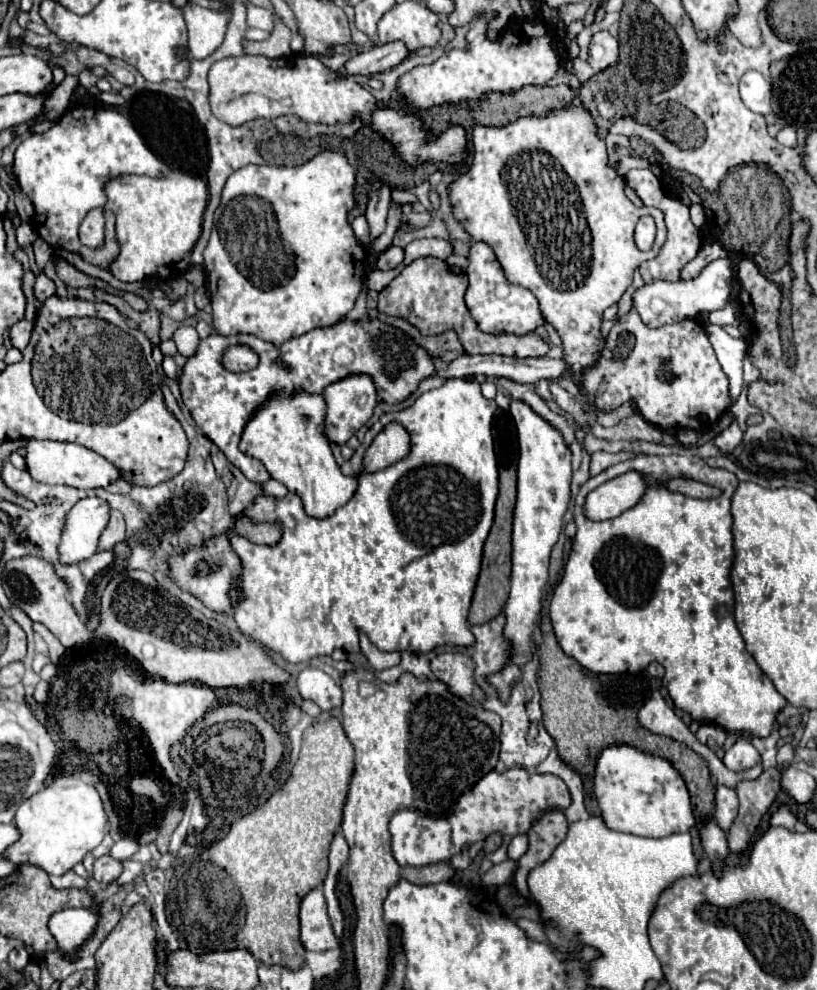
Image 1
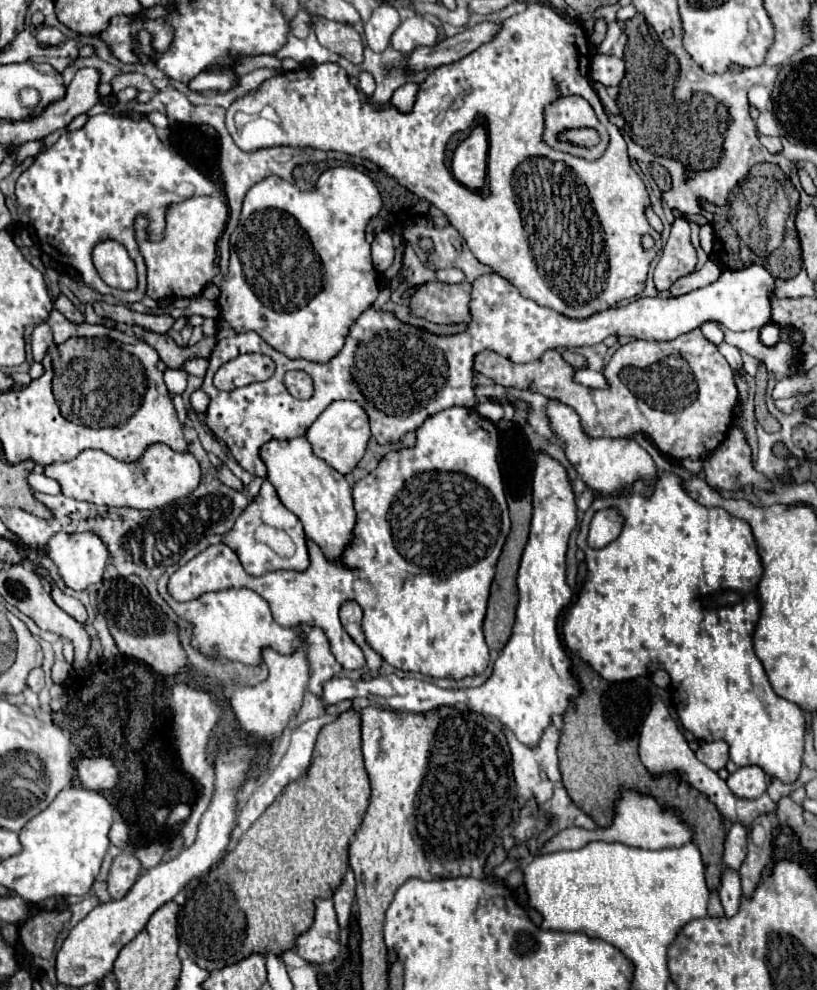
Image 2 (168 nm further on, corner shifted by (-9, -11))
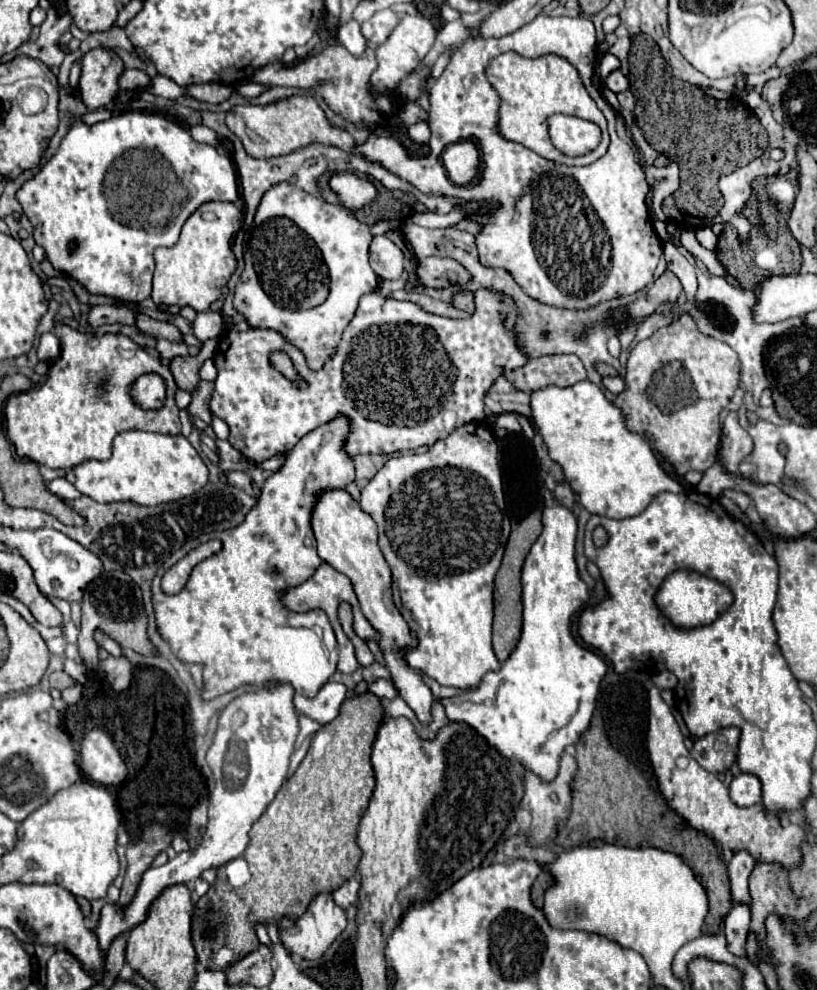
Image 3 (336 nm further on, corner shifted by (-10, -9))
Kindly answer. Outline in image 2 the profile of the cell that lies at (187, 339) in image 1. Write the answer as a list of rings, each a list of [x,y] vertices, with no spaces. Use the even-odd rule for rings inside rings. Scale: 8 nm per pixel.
[[[192,359],[192,361],[186,361],[184,365],[184,371],[188,375],[196,375],[196,377],[204,377],[208,369],[208,359]]]

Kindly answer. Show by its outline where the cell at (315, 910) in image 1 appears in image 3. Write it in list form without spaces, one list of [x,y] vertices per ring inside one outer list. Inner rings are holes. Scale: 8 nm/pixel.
[[[319,893],[307,907],[305,915],[295,919],[295,921],[281,921],[279,923],[279,935],[281,935],[281,941],[285,945],[285,949],[303,959],[321,959],[323,953],[329,949],[329,945],[343,933],[347,925],[347,919],[345,919],[345,911],[335,905],[331,893]]]

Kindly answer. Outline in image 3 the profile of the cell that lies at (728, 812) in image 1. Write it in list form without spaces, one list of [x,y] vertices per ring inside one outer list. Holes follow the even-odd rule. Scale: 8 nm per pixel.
[[[739,849],[733,853],[729,861],[729,879],[731,879],[731,895],[733,901],[749,903],[749,887],[747,887],[747,877],[755,865],[755,859],[751,857],[749,851]]]

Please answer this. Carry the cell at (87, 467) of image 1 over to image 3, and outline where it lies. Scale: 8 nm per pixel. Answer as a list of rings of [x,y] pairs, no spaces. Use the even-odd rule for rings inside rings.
[[[123,431],[113,441],[113,457],[107,461],[89,459],[67,469],[65,479],[77,487],[79,493],[99,501],[117,503],[131,501],[143,507],[155,507],[161,503],[183,499],[207,483],[209,471],[201,461],[193,445],[183,437],[147,433],[147,431]]]

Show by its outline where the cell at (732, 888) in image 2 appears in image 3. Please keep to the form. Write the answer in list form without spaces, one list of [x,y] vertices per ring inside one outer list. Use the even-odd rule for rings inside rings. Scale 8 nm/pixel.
[[[733,903],[731,911],[725,917],[725,935],[727,935],[727,949],[737,955],[743,957],[743,943],[749,931],[749,907],[745,903]]]

